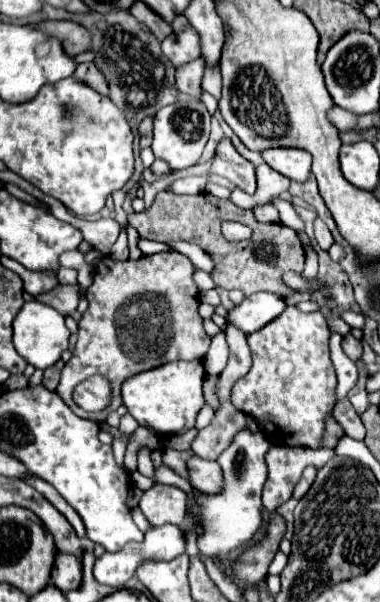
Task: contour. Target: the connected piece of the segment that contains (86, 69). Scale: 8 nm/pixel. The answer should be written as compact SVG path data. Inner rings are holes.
M92 62L78 64L72 78L86 84L86 86L90 86L92 90L96 90L100 94L108 94L108 86L104 84L104 76L100 76L100 70Z

